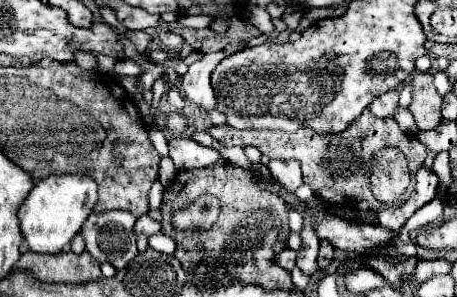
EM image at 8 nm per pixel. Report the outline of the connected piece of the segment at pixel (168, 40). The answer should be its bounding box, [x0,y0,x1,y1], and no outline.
[159,31,185,49]

